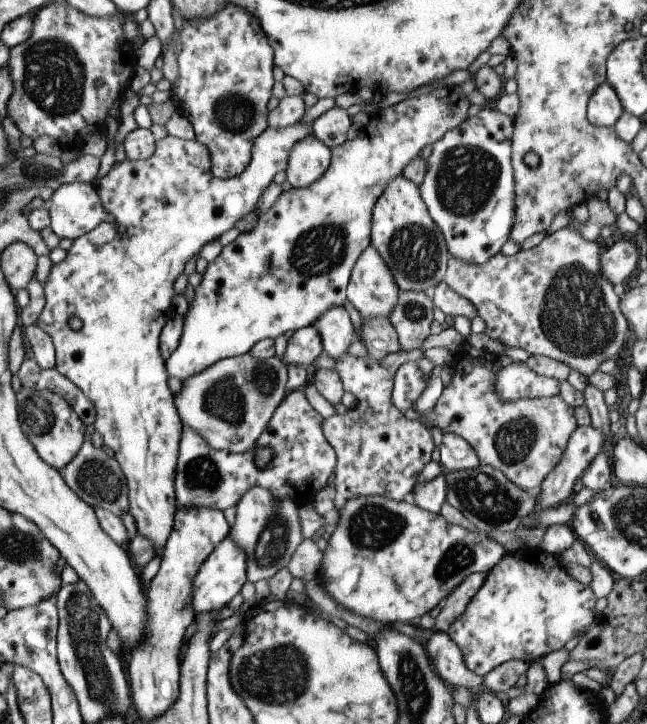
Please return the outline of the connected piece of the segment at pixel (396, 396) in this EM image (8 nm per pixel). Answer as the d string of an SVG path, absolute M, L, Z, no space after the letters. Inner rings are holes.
M415 361L401 364L395 372L390 402L401 413L412 408L412 404L423 392L430 374L423 374Z

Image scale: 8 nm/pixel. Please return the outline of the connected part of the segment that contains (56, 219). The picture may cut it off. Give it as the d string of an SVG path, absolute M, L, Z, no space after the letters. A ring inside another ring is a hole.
M69 182L61 184L53 190L51 194L49 207L46 207L49 216L49 228L59 239L76 240L90 232L100 224L109 220L108 214L101 207L95 185L85 182Z

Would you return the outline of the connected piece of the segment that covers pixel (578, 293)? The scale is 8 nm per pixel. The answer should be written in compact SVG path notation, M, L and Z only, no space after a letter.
M570 223L564 228L546 234L536 247L530 250L519 250L512 256L493 254L482 266L460 262L459 258L449 257L442 282L471 302L477 310L477 315L485 324L486 336L498 340L502 346L522 349L529 355L547 356L552 360L563 362L569 369L577 370L582 379L584 406L590 415L590 426L599 430L603 436L601 452L589 462L587 470L581 474L583 487L601 491L608 487L611 469L611 432L609 431L607 403L595 386L587 382L601 362L615 358L630 339L628 323L619 311L620 291L615 289L599 270L599 247L593 240L585 240Z

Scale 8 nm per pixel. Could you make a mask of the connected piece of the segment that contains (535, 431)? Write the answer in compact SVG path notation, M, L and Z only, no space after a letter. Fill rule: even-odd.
M463 344L454 355L453 378L444 386L435 406L418 420L423 426L437 426L441 433L449 432L467 442L479 460L479 465L491 466L521 490L538 490L541 482L554 470L562 458L569 434L578 426L574 408L558 396L550 398L521 398L503 402L493 392L496 368L502 364L493 356L495 364L476 364L475 360L489 360L490 353Z

